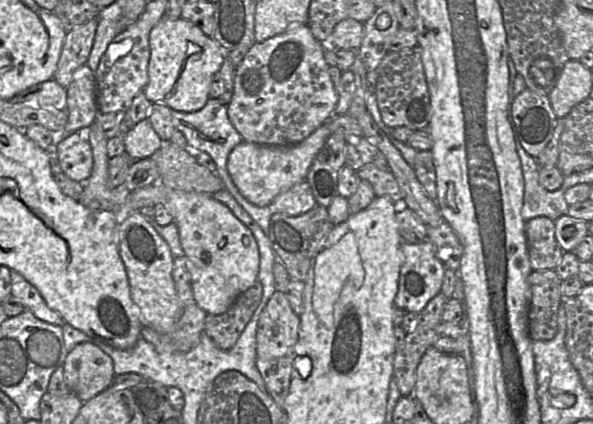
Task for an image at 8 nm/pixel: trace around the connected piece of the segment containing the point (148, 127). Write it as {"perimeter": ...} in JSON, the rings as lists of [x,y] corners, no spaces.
{"perimeter":[[[149,119],[138,122],[124,136],[124,150],[131,161],[150,158],[164,144]]]}

